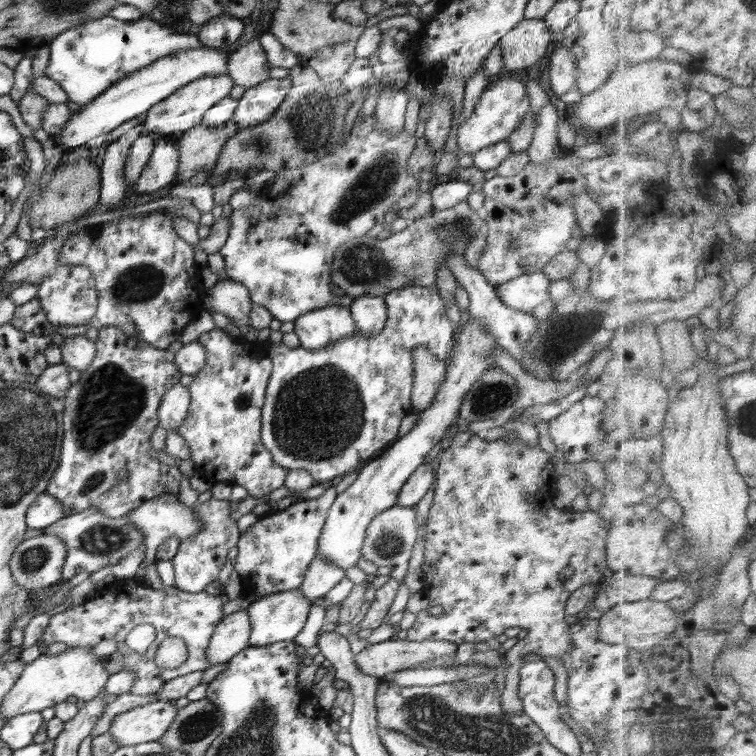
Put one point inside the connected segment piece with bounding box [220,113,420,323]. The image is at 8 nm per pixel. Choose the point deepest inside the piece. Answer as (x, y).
(280, 247)

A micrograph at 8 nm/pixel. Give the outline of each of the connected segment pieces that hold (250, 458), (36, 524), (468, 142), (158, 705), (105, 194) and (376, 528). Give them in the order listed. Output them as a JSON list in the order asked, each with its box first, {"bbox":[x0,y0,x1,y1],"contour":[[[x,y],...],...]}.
[{"bbox":[177,329,288,498],"contour":[[[214,329],[202,334],[197,342],[206,350],[206,366],[195,375],[188,386],[190,405],[186,421],[177,429],[180,436],[188,443],[194,462],[195,472],[202,480],[215,485],[224,482],[230,486],[238,484],[248,491],[250,496],[260,498],[284,486],[288,469],[274,462],[272,453],[261,441],[261,414],[265,404],[267,384],[272,374],[271,358],[260,352],[258,343],[229,337],[222,329]]]},{"bbox":[25,492,65,530],"contour":[[[44,492],[27,508],[25,521],[30,528],[40,530],[62,520],[65,515],[61,501]]]},{"bbox":[456,74,531,154],"contour":[[[504,74],[500,82],[492,84],[482,93],[472,114],[458,126],[456,152],[474,154],[487,146],[506,141],[512,131],[521,123],[522,117],[531,109],[526,85],[520,80]]]},{"bbox":[109,699,178,746],"contour":[[[158,699],[116,715],[109,732],[120,746],[136,746],[158,741],[177,720],[178,710]]]},{"bbox":[98,122,142,210],"contour":[[[141,122],[102,148],[98,163],[101,178],[99,204],[102,207],[116,210],[124,202],[126,192],[131,190],[124,167],[132,143],[142,134]]]},{"bbox":[362,505,417,582],"contour":[[[394,505],[378,513],[367,528],[366,541],[362,544],[362,556],[378,566],[391,566],[392,575],[401,582],[408,570],[412,547],[417,541],[416,515],[412,507]]]}]

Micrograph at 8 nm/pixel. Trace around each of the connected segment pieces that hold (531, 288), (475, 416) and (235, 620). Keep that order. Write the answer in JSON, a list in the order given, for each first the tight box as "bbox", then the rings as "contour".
[{"bbox":[495,271,550,314],"contour":[[[541,271],[518,276],[495,287],[502,303],[513,310],[529,314],[538,305],[550,302],[550,280]]]},{"bbox":[459,366,518,424],"contour":[[[497,366],[489,368],[462,400],[459,422],[469,424],[493,419],[516,403],[518,390],[514,377]]]},{"bbox":[206,609,251,666],"contour":[[[246,609],[225,615],[215,626],[210,644],[206,649],[206,656],[211,662],[211,666],[214,664],[222,664],[223,662],[228,663],[233,656],[236,656],[238,652],[244,650],[249,645],[250,633],[251,622],[249,612]]]}]

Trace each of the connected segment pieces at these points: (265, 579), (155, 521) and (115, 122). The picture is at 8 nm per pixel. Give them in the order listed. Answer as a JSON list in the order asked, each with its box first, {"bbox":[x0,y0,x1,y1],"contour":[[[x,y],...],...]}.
[{"bbox":[233,486,337,599],"contour":[[[331,486],[316,499],[297,498],[282,511],[259,517],[245,534],[239,536],[236,547],[238,556],[234,560],[233,570],[240,575],[244,591],[256,592],[257,599],[261,599],[276,592],[301,588],[304,574],[311,560],[317,556],[317,543],[337,496],[335,486]]]},{"bbox":[125,495,201,583],"contour":[[[160,495],[147,500],[138,508],[131,510],[125,517],[128,517],[129,523],[132,523],[144,535],[144,543],[146,545],[145,558],[135,574],[135,578],[144,583],[146,582],[147,566],[156,561],[157,548],[164,544],[164,541],[168,541],[168,538],[174,536],[174,538],[178,538],[178,541],[182,542],[201,530],[201,522],[197,519],[195,510],[193,507],[186,506],[179,499],[179,495]]]},{"bbox":[54,46,230,152],"contour":[[[201,46],[175,52],[170,56],[164,56],[160,60],[152,62],[150,65],[131,73],[128,77],[120,80],[114,86],[107,88],[100,96],[91,100],[88,104],[80,107],[78,113],[71,113],[71,118],[67,120],[66,126],[61,128],[54,136],[55,146],[61,148],[63,152],[70,149],[86,145],[88,140],[93,140],[96,136],[102,136],[118,128],[118,125],[127,123],[141,114],[145,114],[161,100],[176,92],[179,88],[190,84],[193,80],[204,76],[224,76],[228,74],[228,62],[230,47],[212,48]]]}]

